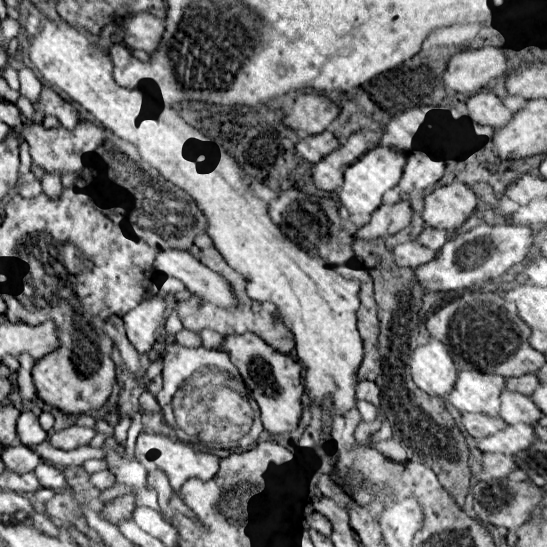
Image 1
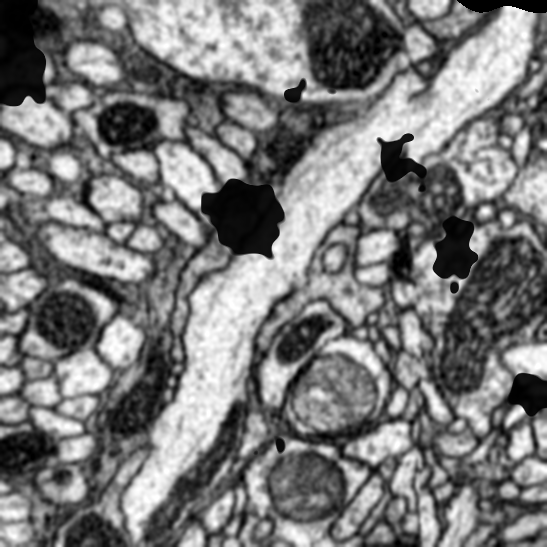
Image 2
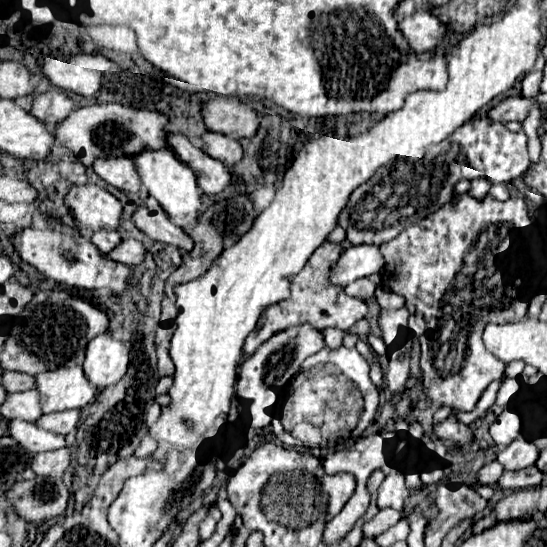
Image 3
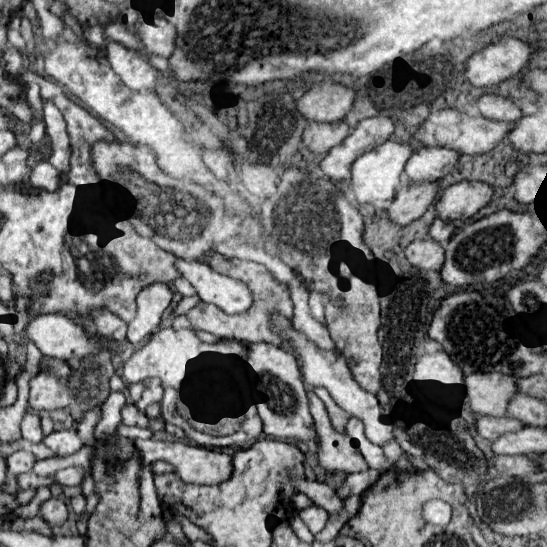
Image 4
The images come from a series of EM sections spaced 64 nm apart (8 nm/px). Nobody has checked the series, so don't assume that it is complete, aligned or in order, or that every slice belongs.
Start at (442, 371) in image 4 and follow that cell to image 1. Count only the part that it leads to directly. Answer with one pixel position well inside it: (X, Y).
(432, 369)

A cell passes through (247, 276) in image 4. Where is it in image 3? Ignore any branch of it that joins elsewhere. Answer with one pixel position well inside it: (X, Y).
(313, 300)

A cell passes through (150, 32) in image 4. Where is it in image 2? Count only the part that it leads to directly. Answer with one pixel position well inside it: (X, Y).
(416, 45)

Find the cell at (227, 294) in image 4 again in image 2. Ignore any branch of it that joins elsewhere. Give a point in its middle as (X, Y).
(379, 247)

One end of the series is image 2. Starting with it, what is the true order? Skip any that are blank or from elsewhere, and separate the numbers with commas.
2, 3, 1, 4

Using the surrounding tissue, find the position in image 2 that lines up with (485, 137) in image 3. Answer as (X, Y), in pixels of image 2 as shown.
(473, 150)

